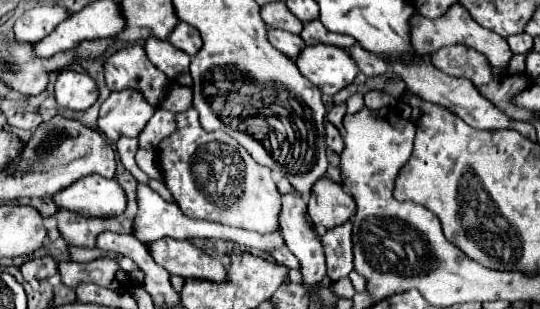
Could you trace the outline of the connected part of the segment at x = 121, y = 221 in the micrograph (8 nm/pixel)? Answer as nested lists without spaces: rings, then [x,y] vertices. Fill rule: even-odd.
[[[131,173],[117,175],[119,185],[123,187],[127,195],[127,209],[121,215],[113,217],[83,217],[67,209],[59,209],[55,213],[55,219],[59,219],[59,231],[61,235],[77,247],[89,247],[93,249],[97,243],[97,235],[103,231],[115,231],[115,233],[133,233],[133,221],[135,221],[135,191],[137,181]]]

